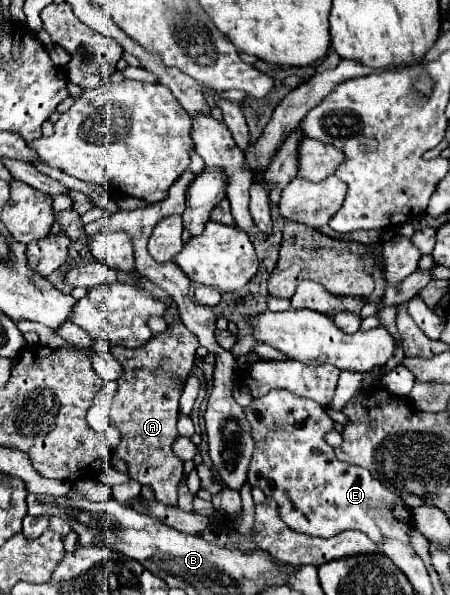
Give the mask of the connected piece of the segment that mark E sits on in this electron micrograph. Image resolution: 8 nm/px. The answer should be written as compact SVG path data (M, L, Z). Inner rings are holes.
M271 390L265 398L257 398L251 406L245 408L245 414L253 426L255 452L249 466L249 482L251 486L259 486L267 496L277 498L281 518L285 524L297 532L313 534L321 538L329 538L339 534L341 530L361 530L373 538L373 542L381 544L383 536L399 538L407 542L407 532L411 530L411 512L409 508L391 494L381 482L377 482L369 470L345 464L335 458L333 448L323 440L323 434L333 430L333 420L325 414L317 402L307 398L297 398L287 390Z

